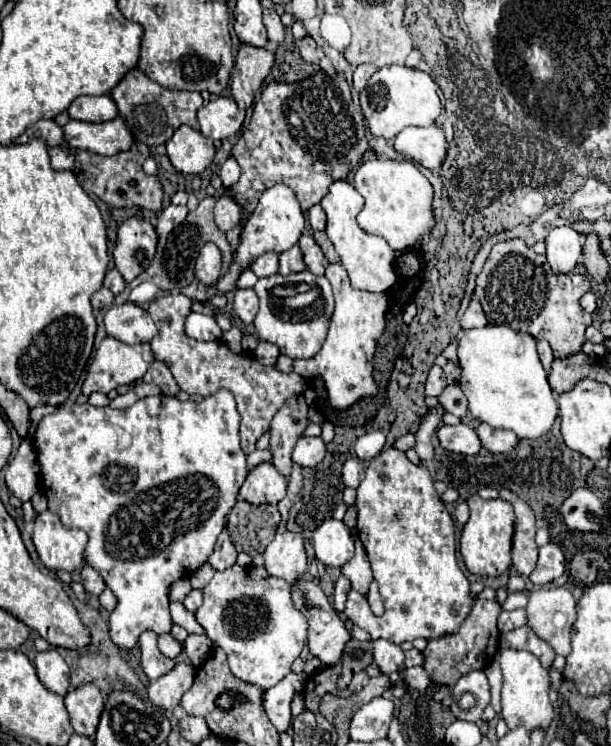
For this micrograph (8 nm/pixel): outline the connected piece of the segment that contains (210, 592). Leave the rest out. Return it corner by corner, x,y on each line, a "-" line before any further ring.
234,564
224,572
214,572
202,594
204,602
196,610
196,620
208,638
226,652
236,678
266,690
290,674
292,662
306,644
308,624
292,606
286,580
270,576
264,568

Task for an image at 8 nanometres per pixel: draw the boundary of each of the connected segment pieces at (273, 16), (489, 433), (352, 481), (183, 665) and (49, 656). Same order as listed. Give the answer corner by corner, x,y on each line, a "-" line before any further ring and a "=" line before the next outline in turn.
264,8
264,24
268,28
268,38
274,42
284,40
284,24
280,20
280,14
272,8
=
484,422
476,428
476,434
482,440
482,446
486,450
494,452
494,454
510,452
516,446
516,442
518,442
514,432
510,432
510,430
496,430
496,428
492,428
492,426
484,424
=
358,458
346,460
346,464
342,468
342,480
344,480
344,484
350,486
350,488
356,488
362,482
362,478
364,478
364,466
362,466
362,462
=
176,662
174,670
170,674
164,674
156,682
150,682
148,686
148,698
152,704
172,710
180,704
180,698
184,692
190,690
194,682
194,666
190,662
=
50,648
46,652
38,652
34,660
34,668
38,672
40,682
56,694
66,694
70,686
70,670
64,662
64,658
58,654
56,648

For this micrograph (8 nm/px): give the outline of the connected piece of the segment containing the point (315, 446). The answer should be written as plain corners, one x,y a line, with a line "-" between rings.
302,436
292,452
292,460
302,468
304,466
314,468
324,460
324,456
326,456
326,444
322,442
322,438
308,438
308,436

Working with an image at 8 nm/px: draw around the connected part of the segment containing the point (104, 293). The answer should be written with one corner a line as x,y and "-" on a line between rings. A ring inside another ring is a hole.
100,288
100,290
96,290
94,294
92,294
92,308
94,310
98,310
98,308
104,308
104,306
108,306
108,304
112,304
112,298
114,298
114,294
108,290
108,288

